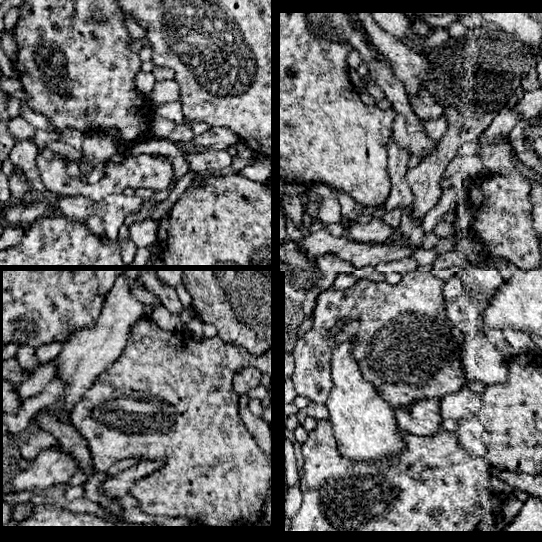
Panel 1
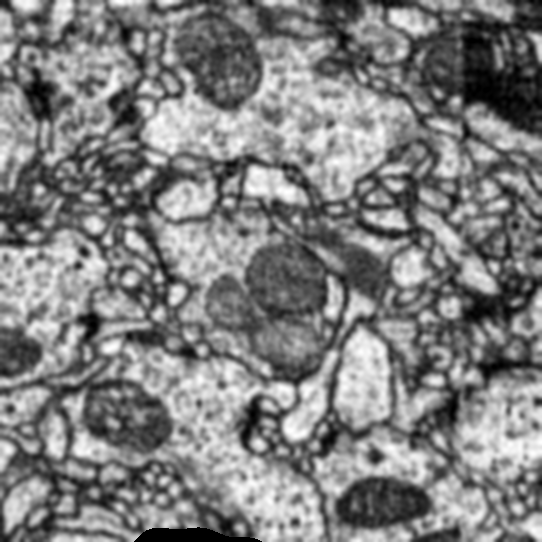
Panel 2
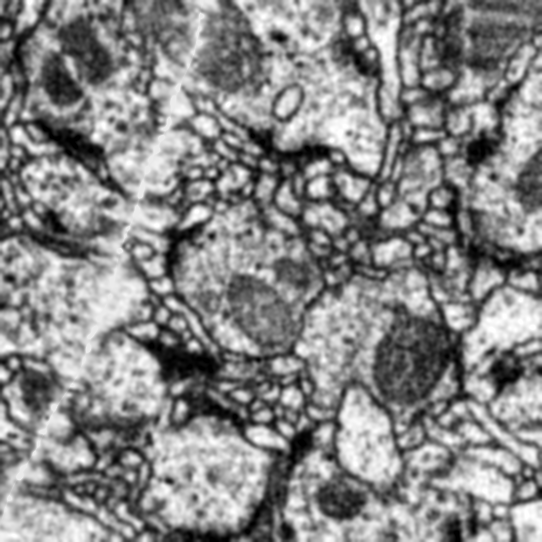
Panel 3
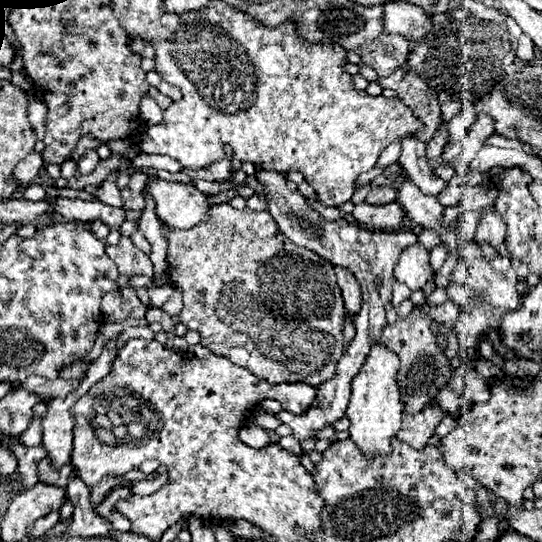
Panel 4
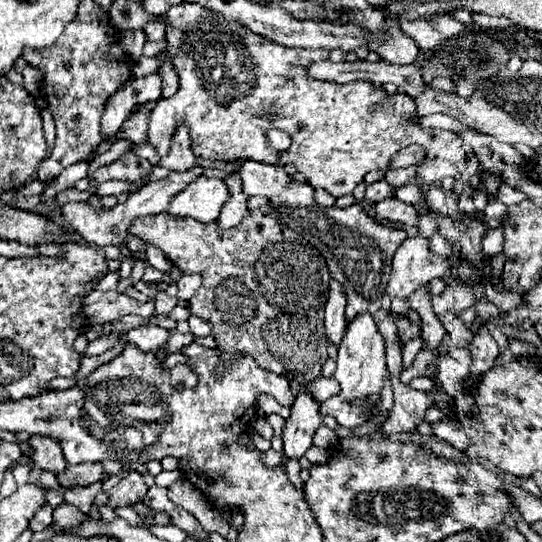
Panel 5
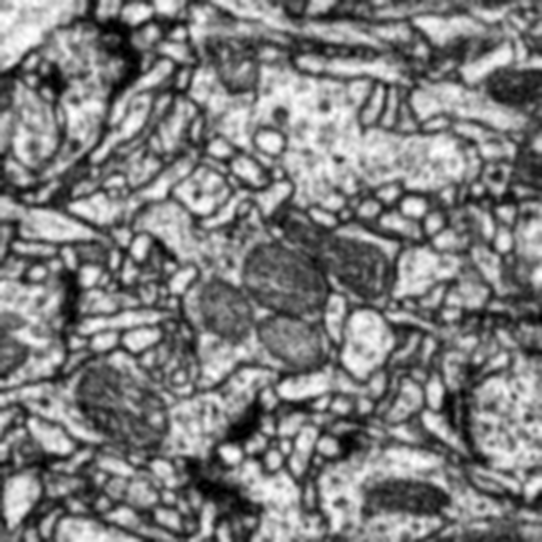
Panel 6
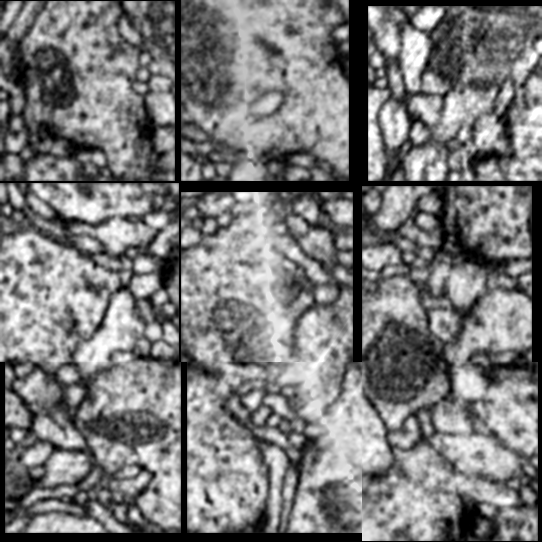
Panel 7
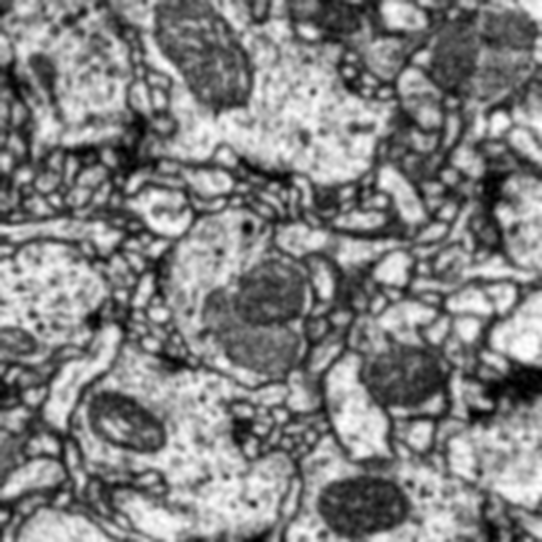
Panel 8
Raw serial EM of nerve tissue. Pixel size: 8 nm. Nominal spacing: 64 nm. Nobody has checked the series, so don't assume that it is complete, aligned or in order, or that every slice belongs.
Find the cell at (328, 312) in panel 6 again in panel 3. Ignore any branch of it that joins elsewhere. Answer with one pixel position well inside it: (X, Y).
(320, 216)

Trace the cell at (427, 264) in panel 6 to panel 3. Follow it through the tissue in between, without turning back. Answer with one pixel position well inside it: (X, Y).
(385, 253)

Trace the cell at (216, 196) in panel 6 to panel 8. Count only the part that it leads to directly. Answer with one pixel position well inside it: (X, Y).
(167, 212)

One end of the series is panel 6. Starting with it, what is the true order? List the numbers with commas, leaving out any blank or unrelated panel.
6, 5, 2, 4, 8, 1, 7, 3

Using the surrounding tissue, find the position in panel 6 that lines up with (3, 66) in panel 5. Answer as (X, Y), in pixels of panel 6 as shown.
(10, 58)

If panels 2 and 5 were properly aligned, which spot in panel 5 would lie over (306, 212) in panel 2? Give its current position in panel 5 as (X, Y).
(310, 206)

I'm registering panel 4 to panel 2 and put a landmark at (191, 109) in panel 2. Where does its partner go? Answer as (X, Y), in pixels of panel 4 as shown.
(196, 118)

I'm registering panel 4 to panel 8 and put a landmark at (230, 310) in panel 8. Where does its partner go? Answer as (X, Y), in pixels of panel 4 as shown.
(251, 304)

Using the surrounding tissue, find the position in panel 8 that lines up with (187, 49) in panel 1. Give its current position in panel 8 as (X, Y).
(177, 48)

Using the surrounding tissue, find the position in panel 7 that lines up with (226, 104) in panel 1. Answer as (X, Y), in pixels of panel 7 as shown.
(219, 118)

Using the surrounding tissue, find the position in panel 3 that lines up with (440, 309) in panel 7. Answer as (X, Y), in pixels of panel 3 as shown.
(455, 302)

